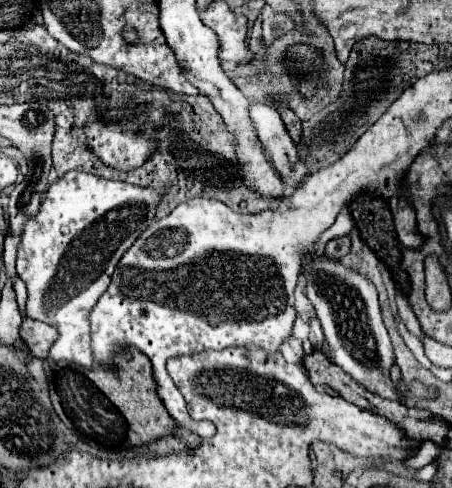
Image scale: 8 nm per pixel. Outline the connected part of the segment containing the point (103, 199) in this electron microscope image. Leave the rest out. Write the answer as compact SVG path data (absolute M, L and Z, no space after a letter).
M69 171L47 189L41 199L41 209L37 217L25 223L17 253L17 273L27 285L27 317L55 327L61 335L61 343L67 343L67 349L71 349L73 345L75 365L81 365L85 369L95 367L89 347L89 313L101 293L109 287L113 269L119 263L121 255L153 221L157 201L159 191L151 187L137 187L121 181L101 179L97 175L81 171Z

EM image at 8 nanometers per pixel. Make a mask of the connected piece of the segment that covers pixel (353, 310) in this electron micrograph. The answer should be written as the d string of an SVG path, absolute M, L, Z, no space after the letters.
M305 253L303 275L307 279L305 295L313 303L317 319L321 321L333 363L341 365L345 373L349 373L359 385L363 385L371 393L385 399L395 399L395 391L387 383L387 375L395 363L395 357L387 329L381 319L375 285L363 275L351 269L343 269L341 263L329 261L323 253L313 257Z

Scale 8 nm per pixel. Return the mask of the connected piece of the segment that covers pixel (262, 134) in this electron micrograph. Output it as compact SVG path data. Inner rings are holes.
M249 101L249 117L255 125L257 139L261 141L263 149L271 155L271 161L277 171L285 177L289 185L297 187L307 169L303 163L299 163L295 143L289 137L279 113L271 105Z

